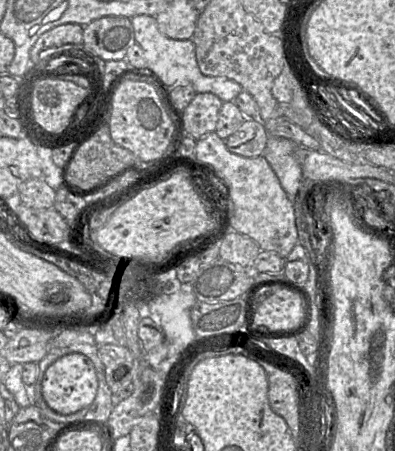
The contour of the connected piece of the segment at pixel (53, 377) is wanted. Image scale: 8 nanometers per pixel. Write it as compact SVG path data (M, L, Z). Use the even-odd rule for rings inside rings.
M69 353L58 358L45 371L42 380L43 400L53 411L69 415L89 408L98 390L98 379L92 361L82 353Z

